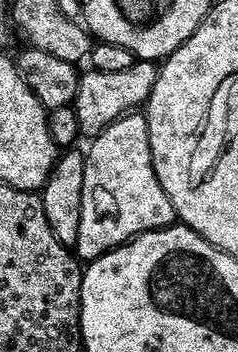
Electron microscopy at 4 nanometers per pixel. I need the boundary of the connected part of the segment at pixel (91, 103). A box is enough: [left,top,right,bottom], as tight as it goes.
[74,59,159,138]

